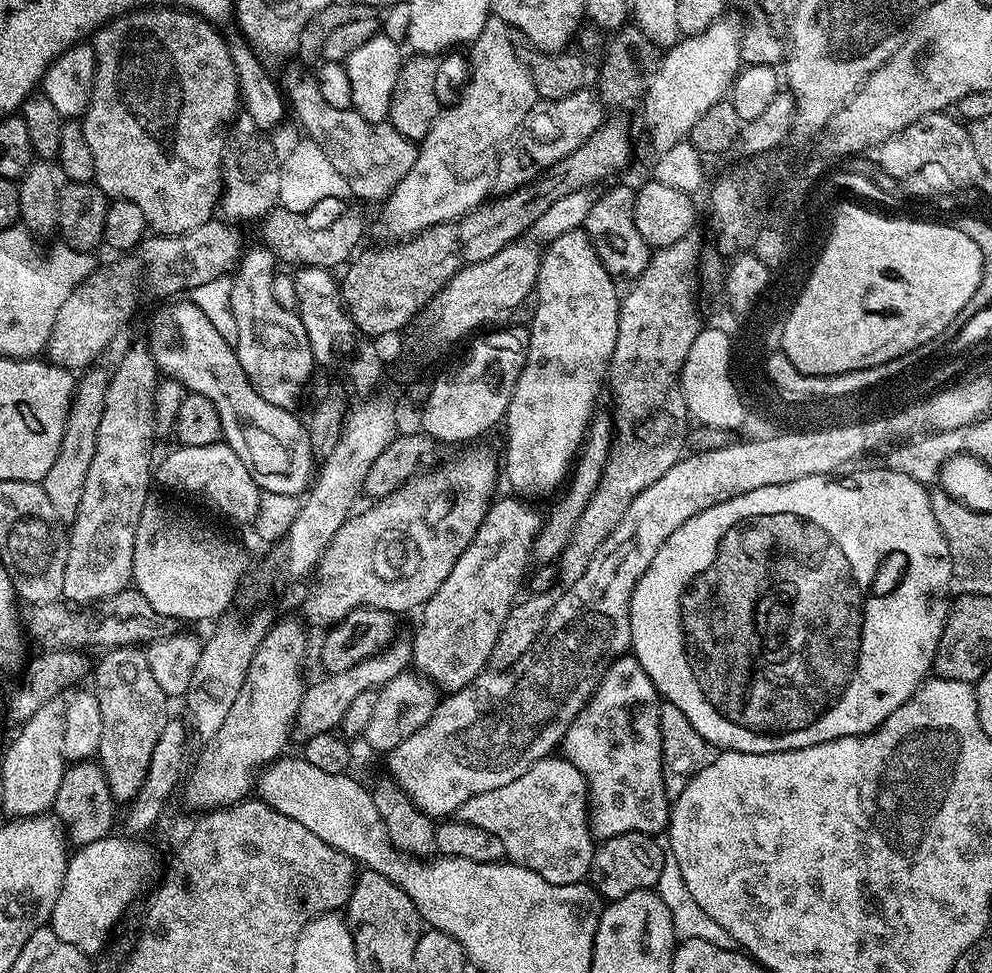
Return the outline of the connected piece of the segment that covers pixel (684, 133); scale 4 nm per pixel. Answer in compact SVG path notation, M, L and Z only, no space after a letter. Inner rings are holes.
M725 14L702 30L702 34L683 37L663 53L660 65L656 67L648 90L642 97L644 128L657 153L685 139L691 133L694 122L698 122L698 118L702 118L702 114L706 114L714 102L729 95L742 68L741 31L741 21L736 21L731 14Z

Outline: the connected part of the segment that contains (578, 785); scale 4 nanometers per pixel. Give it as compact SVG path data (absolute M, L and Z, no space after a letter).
M563 755L546 756L534 762L526 774L518 774L514 782L506 782L506 786L498 786L498 790L486 790L482 794L474 794L474 798L466 798L454 816L464 824L478 826L494 834L494 838L502 842L504 855L511 863L542 874L546 882L579 884L591 873L596 844L588 825L588 783L578 766L565 760Z

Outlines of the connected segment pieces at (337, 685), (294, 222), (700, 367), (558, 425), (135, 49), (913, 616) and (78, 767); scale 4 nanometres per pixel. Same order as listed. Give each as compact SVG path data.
M393 639L391 644L381 648L370 658L350 666L350 670L330 672L321 675L322 678L317 684L309 683L305 687L304 697L298 706L296 720L292 724L295 739L298 738L297 741L303 742L314 738L314 734L326 734L339 729L350 702L354 702L358 694L371 688L379 690L386 682L390 682L390 678L398 678L398 674L409 671L412 664L412 645L407 639L400 639Z
M283 206L273 208L267 216L263 217L259 225L260 232L264 235L263 243L272 251L277 261L284 263L285 260L286 263L292 264L291 266L336 270L336 267L339 269L347 265L357 255L361 247L360 239L366 236L366 220L364 224L363 218L358 213L344 212L337 220L332 220L321 228L311 228L308 219L307 215L291 212Z
M701 327L680 371L680 393L683 395L684 407L688 412L694 412L700 420L714 426L734 426L742 420L742 408L734 390L726 382L728 347L733 342L733 337L727 336L720 328Z
M575 228L566 234L562 234L558 238L547 241L546 247L543 249L540 257L540 269L538 270L538 278L534 289L534 300L537 300L536 313L532 316L532 333L526 336L526 355L524 357L524 365L522 366L522 374L518 374L518 382L512 391L512 401L508 407L507 414L504 415L502 428L508 431L508 437L504 440L504 460L502 456L502 476L508 479L508 484L513 493L519 494L524 498L533 498L539 492L548 492L556 483L563 481L569 473L570 465L579 453L581 444L584 443L584 434L588 430L588 424L592 421L594 413L597 411L596 399L600 396L600 388L605 387L606 377L608 375L608 363L614 354L614 346L618 337L618 318L621 302L621 293L616 293L617 281L609 276L608 271L602 266L602 262L598 258L598 254L594 250L594 246L590 242L588 233Z
M149 6L125 12L122 16L115 16L114 19L103 24L101 28L96 29L90 40L96 55L96 73L92 83L90 102L88 109L84 111L82 123L86 142L90 146L90 154L94 158L94 174L96 175L94 183L109 198L134 202L134 206L140 207L142 214L146 214L149 229L161 236L173 236L174 234L182 234L186 230L194 230L194 226L202 226L208 220L213 219L218 208L222 191L220 161L226 143L225 133L223 131L220 133L220 127L224 123L227 125L237 115L241 102L240 83L236 77L236 67L232 61L232 49L229 41L224 41L216 28L219 27L215 23L205 20L204 17L196 15L195 12L171 6L165 6L165 8Z
M887 466L868 468L865 472L856 472L853 476L846 477L845 480L836 479L840 478L833 478L831 475L807 476L798 478L796 482L782 482L778 486L762 486L759 490L750 490L750 494L738 494L726 502L718 502L714 506L710 506L710 510L702 510L702 514L694 514L694 518L690 518L690 522L682 522L682 526L678 526L678 530L674 530L674 534L670 534L670 538L666 538L666 542L658 550L658 554L654 554L654 562L650 562L646 574L642 574L642 578L634 590L630 602L631 651L661 697L667 703L678 706L678 710L682 710L682 714L686 714L686 718L690 718L690 726L694 726L694 730L698 730L698 734L702 734L702 738L706 738L706 742L710 742L717 750L766 754L767 752L818 746L822 742L830 742L834 738L843 736L864 736L868 732L873 732L882 722L886 722L886 718L890 718L890 714L894 714L894 710L898 710L898 706L905 704L920 689L921 684L929 679L934 654L938 650L938 638L942 638L942 630L948 621L950 607L948 591L954 588L950 550L938 522L934 519L934 510L930 506L929 489L914 478L890 470Z
M95 759L78 760L69 763L62 774L62 782L58 786L58 798L54 805L54 815L58 817L67 839L73 845L98 842L113 831L112 822L117 821L116 808L118 802L110 794L110 782L106 782L106 774Z

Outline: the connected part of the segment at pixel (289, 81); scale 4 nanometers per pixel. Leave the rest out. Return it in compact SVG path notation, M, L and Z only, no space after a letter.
M295 62L284 72L284 84L282 80L282 92L286 97L287 107L300 119L300 124L305 128L307 139L315 142L330 158L334 170L346 178L346 186L349 193L360 200L376 200L383 202L406 178L410 166L414 166L417 145L406 139L390 122L379 124L378 122L366 122L362 114L358 114L351 108L339 108L330 106L322 98L322 90L318 86L315 75L307 72L305 65Z

